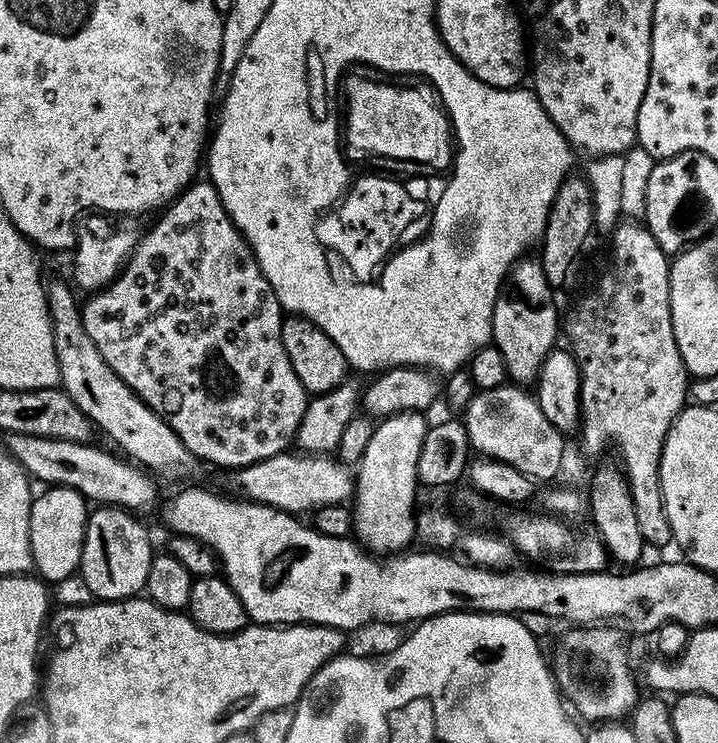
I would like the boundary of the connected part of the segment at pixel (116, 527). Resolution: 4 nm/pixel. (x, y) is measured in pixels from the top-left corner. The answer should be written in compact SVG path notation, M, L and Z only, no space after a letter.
M96 506L89 511L78 576L79 579L84 579L85 586L96 595L93 597L99 598L101 601L127 600L133 594L145 591L154 549L152 549L152 540L148 537L143 522L136 516L139 515L133 514L127 508L115 506Z

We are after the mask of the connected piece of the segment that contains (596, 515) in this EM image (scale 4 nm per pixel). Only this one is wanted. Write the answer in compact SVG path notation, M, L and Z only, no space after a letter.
M619 463L600 464L592 481L586 487L586 506L592 512L591 523L594 531L600 536L600 541L608 549L609 557L616 560L620 566L636 566L641 563L640 555L646 551L646 545L642 538L642 530L638 530L638 514L634 510L634 500L630 494L628 478L624 475Z

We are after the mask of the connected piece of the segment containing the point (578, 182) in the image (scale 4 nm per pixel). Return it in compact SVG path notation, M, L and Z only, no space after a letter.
M569 174L558 186L558 194L554 194L554 202L550 206L550 214L546 218L543 237L538 245L538 259L542 270L546 274L546 282L550 282L553 290L560 287L568 280L584 243L588 240L592 228L596 224L596 211L592 205L592 190L583 175Z

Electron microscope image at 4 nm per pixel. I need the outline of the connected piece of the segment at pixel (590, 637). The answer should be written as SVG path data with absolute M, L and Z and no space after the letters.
M573 627L568 630L572 632L564 636L564 645L556 656L556 664L554 660L554 675L563 699L581 721L620 722L638 703L636 680L628 665L628 648L612 628L615 627Z

